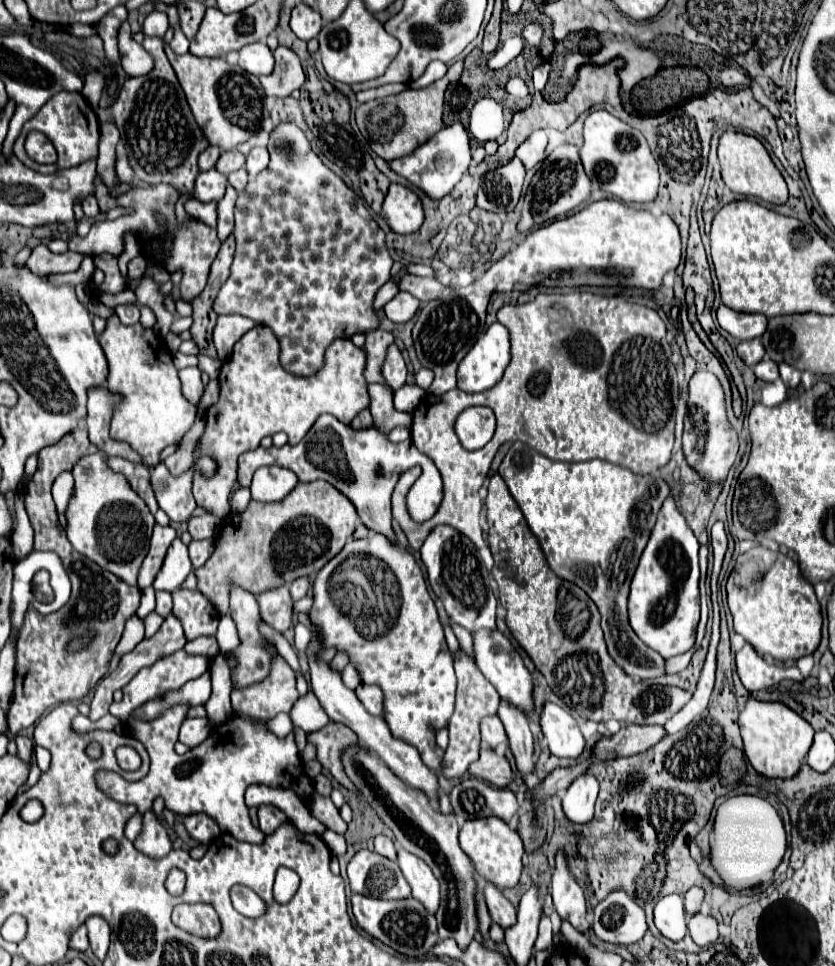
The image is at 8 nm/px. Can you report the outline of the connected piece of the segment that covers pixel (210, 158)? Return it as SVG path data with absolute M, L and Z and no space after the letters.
M210 145L210 147L200 155L200 159L198 159L198 167L200 167L200 171L208 171L208 169L212 169L212 167L216 165L220 153L222 153L220 147Z

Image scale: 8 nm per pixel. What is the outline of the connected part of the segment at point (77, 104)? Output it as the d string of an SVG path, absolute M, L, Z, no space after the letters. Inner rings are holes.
M62 91L48 99L44 107L30 121L24 123L22 133L16 139L16 157L26 167L32 167L34 171L54 173L60 167L76 167L88 159L94 159L98 155L98 135L100 135L98 119L96 119L96 113L92 111L92 107L86 102L86 99L79 92ZM30 131L40 131L52 141L52 145L58 151L58 165L40 165L28 157L28 153L24 151L24 141L26 141L26 135Z

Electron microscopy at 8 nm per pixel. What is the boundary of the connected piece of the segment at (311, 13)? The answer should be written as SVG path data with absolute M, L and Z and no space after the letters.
M300 3L292 9L292 17L290 17L290 27L292 31L304 39L310 41L314 37L318 37L320 29L322 29L322 17L318 11L314 11L312 7Z

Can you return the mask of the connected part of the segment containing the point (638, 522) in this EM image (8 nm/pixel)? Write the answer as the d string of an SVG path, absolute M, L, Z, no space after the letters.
M520 441L512 443L498 473L506 481L512 497L522 509L530 531L536 535L548 559L550 569L562 579L572 579L572 583L582 587L588 593L588 597L596 603L602 615L602 631L604 631L610 657L632 677L652 679L652 677L666 675L664 657L658 655L654 649L646 647L636 637L636 633L632 631L628 623L628 609L626 609L630 581L636 571L640 553L644 551L648 543L650 531L656 523L656 513L660 511L664 499L670 493L670 487L666 487L666 481L654 475L636 475L626 467L612 465L600 459L582 461L582 463L552 461Z

